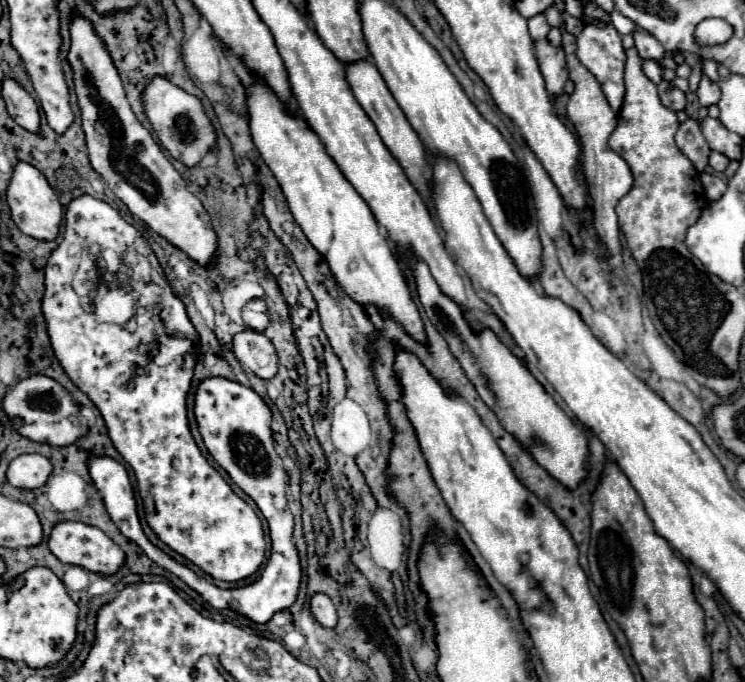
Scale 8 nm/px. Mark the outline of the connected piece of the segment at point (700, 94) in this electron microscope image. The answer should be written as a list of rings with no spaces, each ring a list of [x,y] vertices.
[[[707,76],[701,78],[699,82],[699,88],[697,88],[697,98],[699,98],[699,104],[701,106],[711,106],[711,104],[717,104],[719,98],[721,98],[721,92],[719,92],[719,86],[715,82],[711,82]]]

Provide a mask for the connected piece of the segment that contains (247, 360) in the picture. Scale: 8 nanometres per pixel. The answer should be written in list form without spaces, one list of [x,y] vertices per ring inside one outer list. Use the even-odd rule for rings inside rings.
[[[243,330],[233,336],[233,354],[241,366],[259,378],[273,378],[277,374],[277,354],[271,340],[255,330]]]

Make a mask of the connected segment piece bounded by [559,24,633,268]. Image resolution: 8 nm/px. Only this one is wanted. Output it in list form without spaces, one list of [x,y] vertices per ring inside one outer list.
[[[565,24],[559,26],[561,34],[563,34],[563,50],[567,56],[567,68],[569,68],[569,78],[575,84],[573,94],[569,96],[569,104],[567,104],[567,116],[575,126],[575,132],[579,134],[581,146],[583,146],[583,174],[589,182],[589,196],[593,200],[593,226],[597,228],[601,242],[603,242],[603,250],[607,250],[609,254],[609,266],[619,266],[621,264],[621,246],[619,246],[619,226],[617,226],[617,214],[615,214],[615,206],[619,202],[621,196],[625,196],[633,184],[633,176],[629,166],[625,164],[625,160],[615,154],[609,144],[607,138],[609,134],[615,130],[617,126],[617,114],[613,112],[613,108],[609,106],[599,80],[579,62],[577,58],[577,42],[575,36],[571,32],[567,32]]]

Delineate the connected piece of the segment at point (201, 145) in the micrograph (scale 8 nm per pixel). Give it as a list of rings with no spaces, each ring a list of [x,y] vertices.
[[[153,76],[149,80],[149,84],[145,86],[145,90],[141,92],[141,100],[145,106],[147,120],[153,126],[153,132],[157,134],[163,148],[175,160],[183,162],[185,166],[195,166],[209,152],[209,148],[213,148],[215,132],[213,132],[213,126],[211,126],[209,118],[205,116],[203,106],[197,96],[187,94],[185,90],[181,90],[179,86],[175,86],[173,82],[169,82],[163,76]]]

